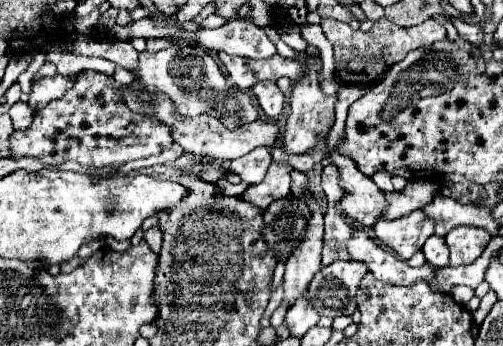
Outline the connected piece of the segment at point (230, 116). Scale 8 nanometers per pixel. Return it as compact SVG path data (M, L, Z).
M169 47L159 53L143 51L139 53L139 69L135 73L139 81L147 85L147 91L167 95L175 105L175 113L181 117L211 115L227 125L227 129L237 129L259 117L251 95L231 87L215 59L201 47Z

